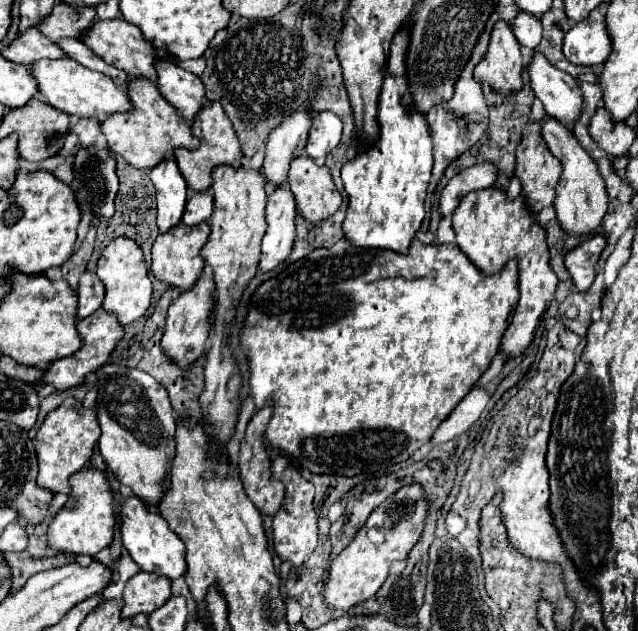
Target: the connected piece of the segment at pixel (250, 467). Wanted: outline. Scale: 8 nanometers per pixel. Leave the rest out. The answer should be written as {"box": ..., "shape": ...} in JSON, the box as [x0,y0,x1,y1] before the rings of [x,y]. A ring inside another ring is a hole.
{"box":[239,408,285,516],"shape":[[[263,408],[259,412],[255,412],[255,416],[251,418],[251,422],[247,424],[247,432],[245,432],[245,438],[241,442],[241,452],[239,452],[239,474],[241,474],[241,480],[243,480],[243,488],[245,488],[245,494],[247,498],[255,504],[255,508],[259,512],[263,512],[263,516],[275,516],[285,500],[285,486],[277,480],[271,478],[271,460],[265,452],[265,442],[263,442],[263,430],[267,426],[271,418],[271,408]]]}

